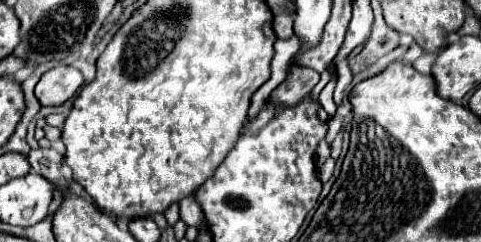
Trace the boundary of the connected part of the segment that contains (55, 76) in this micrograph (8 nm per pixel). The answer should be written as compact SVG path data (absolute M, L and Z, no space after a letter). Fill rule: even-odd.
M58 65L46 71L36 83L36 97L42 105L62 105L84 85L82 73L72 65Z

